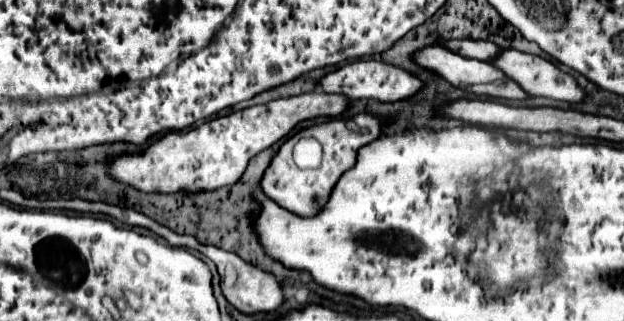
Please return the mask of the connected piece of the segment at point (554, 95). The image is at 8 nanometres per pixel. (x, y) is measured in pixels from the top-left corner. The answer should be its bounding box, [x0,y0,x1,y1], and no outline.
[489,49,583,103]

